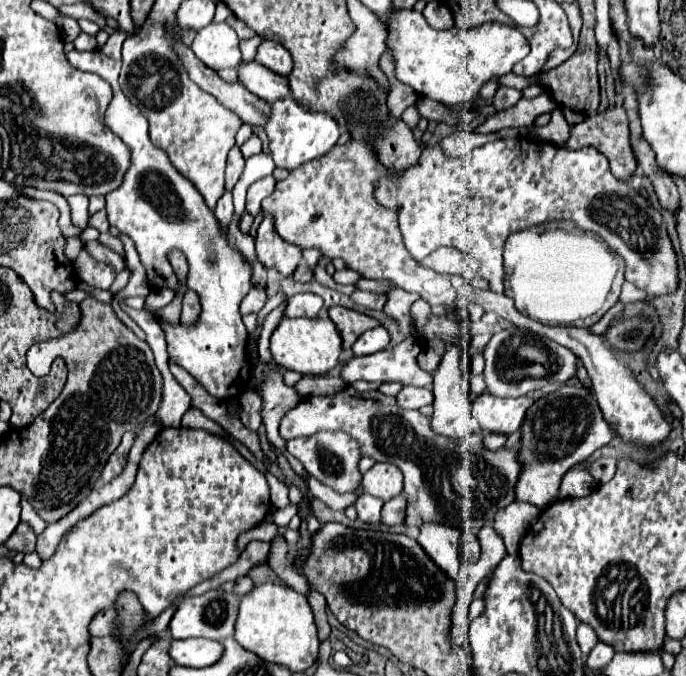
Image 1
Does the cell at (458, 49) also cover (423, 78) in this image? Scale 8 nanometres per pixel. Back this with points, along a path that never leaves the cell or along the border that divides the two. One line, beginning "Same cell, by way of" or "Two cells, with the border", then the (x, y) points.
Same cell, by way of (448, 47)

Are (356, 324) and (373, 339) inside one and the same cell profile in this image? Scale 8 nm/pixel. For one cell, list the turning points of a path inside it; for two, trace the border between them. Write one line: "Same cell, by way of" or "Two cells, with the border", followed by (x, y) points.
Two cells, with the border (352, 356), (351, 349), (354, 342), (364, 332), (381, 325)

